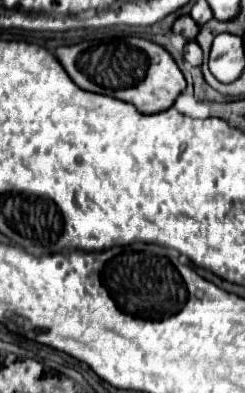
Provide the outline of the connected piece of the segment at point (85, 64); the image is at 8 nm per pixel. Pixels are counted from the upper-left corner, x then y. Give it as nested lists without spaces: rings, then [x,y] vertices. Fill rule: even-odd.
[[[134,35],[60,47],[56,49],[56,57],[62,61],[62,67],[78,87],[102,95],[110,93],[110,97],[130,103],[146,115],[166,111],[186,89],[186,79],[174,63],[172,55],[164,47]]]

